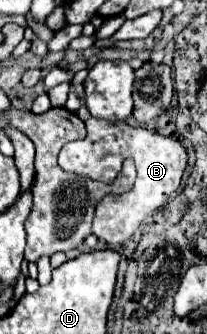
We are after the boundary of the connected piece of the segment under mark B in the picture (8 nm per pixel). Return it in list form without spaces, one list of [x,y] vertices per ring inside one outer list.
[[[90,118],[86,120],[86,130],[90,130],[90,138],[94,138],[94,142],[102,142],[102,150],[114,150],[114,154],[122,154],[122,158],[132,158],[136,164],[136,182],[132,186],[132,192],[120,196],[108,194],[96,206],[94,214],[92,234],[110,246],[116,246],[126,242],[136,232],[136,228],[148,216],[152,216],[170,198],[170,194],[178,190],[188,154],[176,138],[162,136],[148,128],[130,126],[126,122],[102,122]]]

